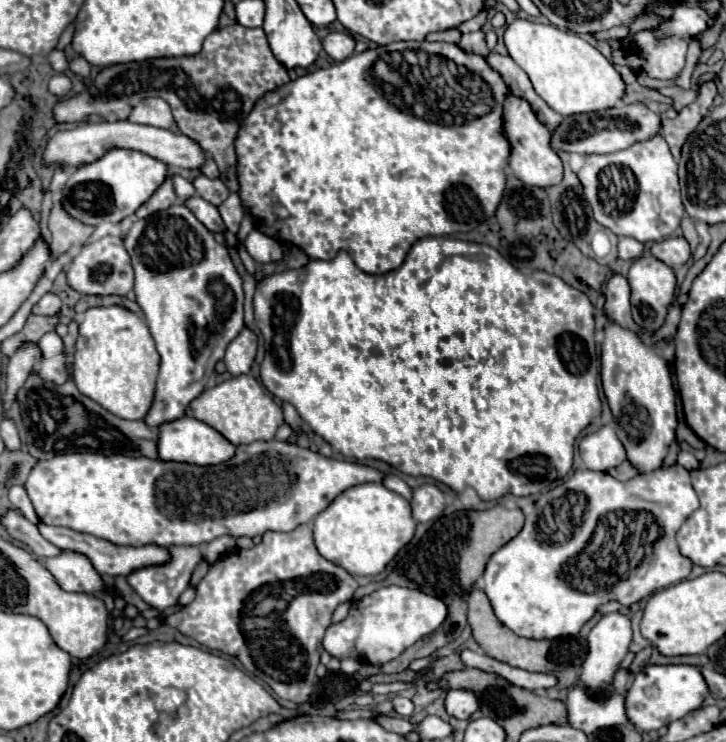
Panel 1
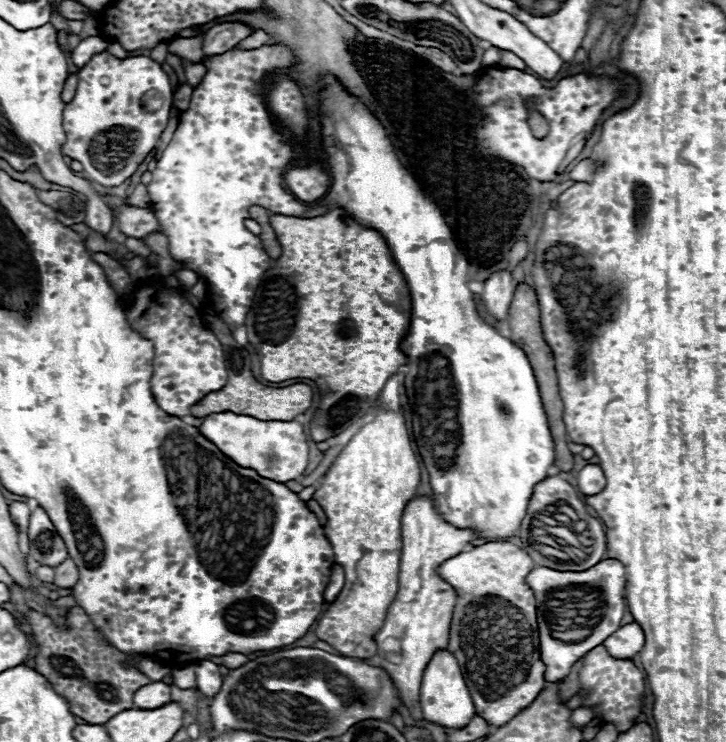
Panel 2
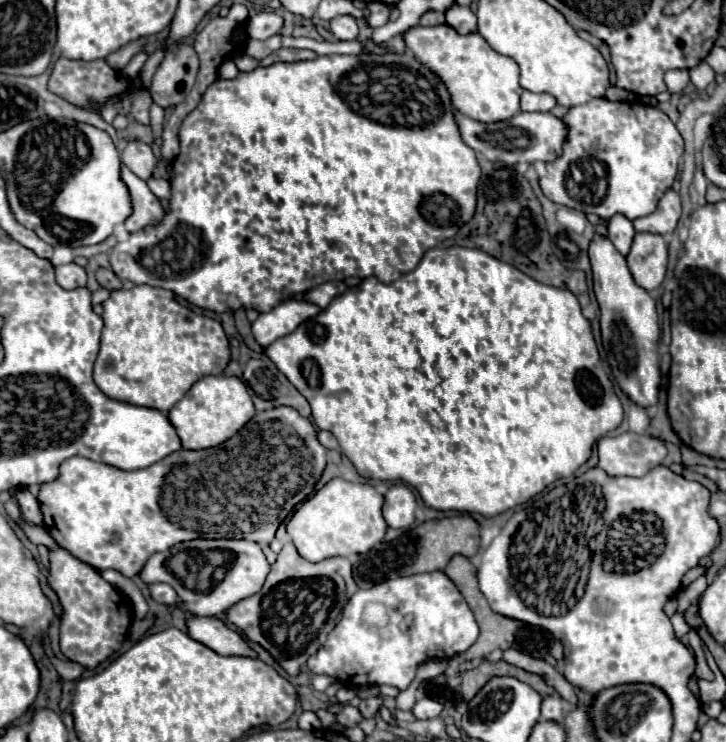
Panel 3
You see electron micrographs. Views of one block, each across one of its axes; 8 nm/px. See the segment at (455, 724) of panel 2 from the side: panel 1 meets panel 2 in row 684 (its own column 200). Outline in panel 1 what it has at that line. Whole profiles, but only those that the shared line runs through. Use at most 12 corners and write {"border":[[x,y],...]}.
{"border":[[182,416],[160,426],[160,460],[214,466],[236,452],[212,426]]}

